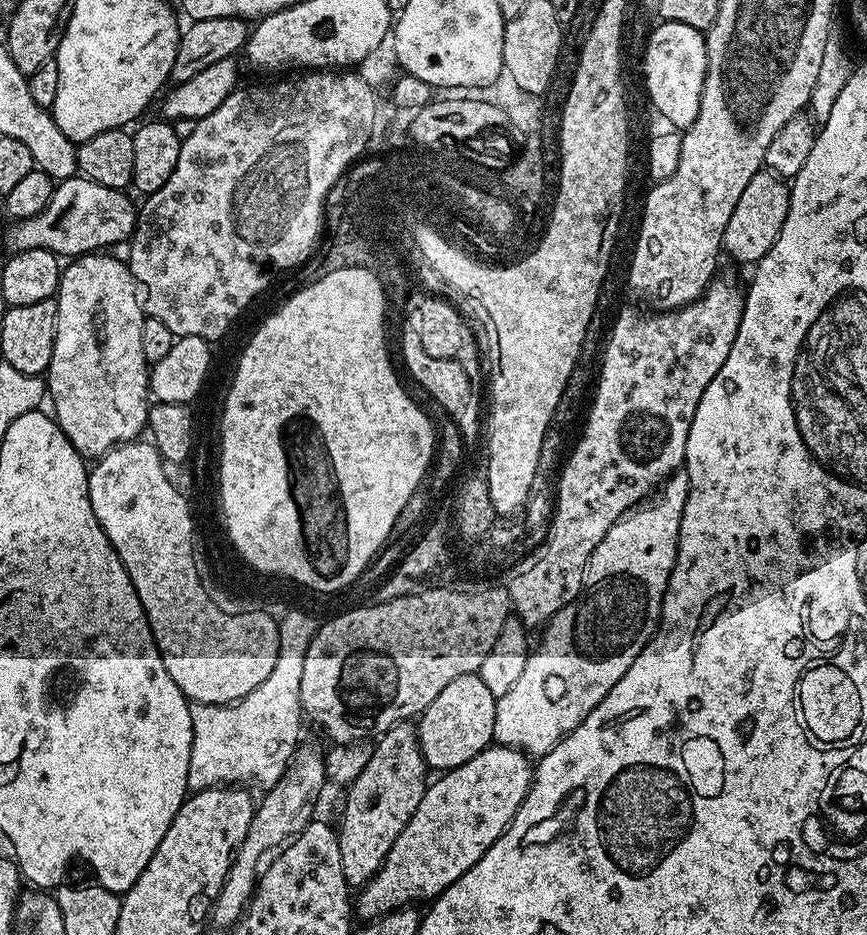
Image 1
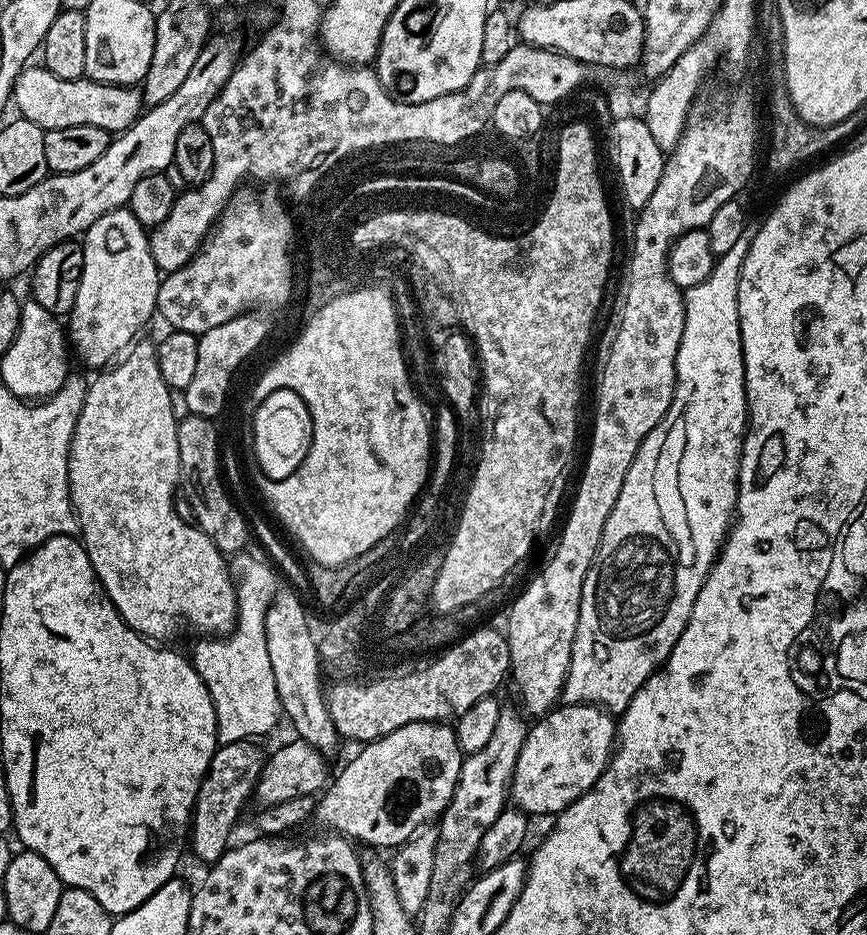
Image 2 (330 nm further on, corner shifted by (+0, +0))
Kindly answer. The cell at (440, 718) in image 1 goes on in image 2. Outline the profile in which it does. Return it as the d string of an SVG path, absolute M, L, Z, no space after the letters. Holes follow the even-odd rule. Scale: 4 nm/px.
M423 720L422 722L410 722L406 726L402 726L398 730L394 730L390 734L386 734L382 738L365 743L364 748L340 773L335 773L334 779L323 789L322 795L319 797L318 803L314 808L315 819L320 819L325 824L325 829L335 830L339 835L347 838L349 841L357 842L361 840L364 844L369 844L372 848L388 848L387 850L395 850L400 847L401 844L405 844L406 841L412 839L417 832L421 831L425 826L435 821L446 810L448 805L448 799L454 794L454 786L458 782L458 774L460 773L460 767L464 761L465 753L461 752L458 746L458 738L456 737L456 729L451 723L437 722L434 720Z

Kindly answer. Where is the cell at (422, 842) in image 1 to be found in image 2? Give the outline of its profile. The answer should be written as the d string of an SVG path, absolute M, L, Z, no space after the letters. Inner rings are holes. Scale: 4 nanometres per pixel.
M561 703L547 716L541 716L528 729L528 737L518 754L516 769L510 785L510 800L515 807L527 812L529 817L544 816L547 812L559 814L598 782L614 751L618 724L603 707L595 704Z

